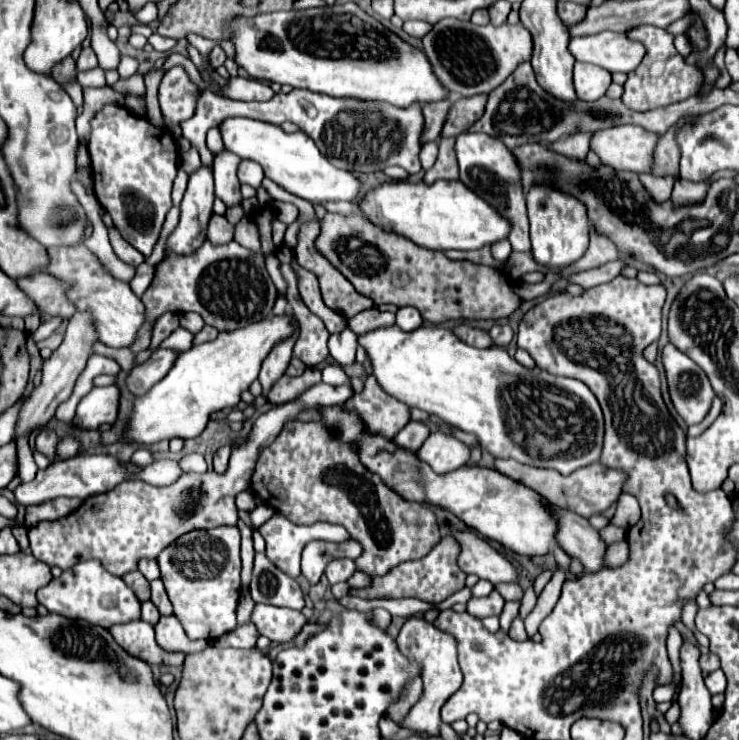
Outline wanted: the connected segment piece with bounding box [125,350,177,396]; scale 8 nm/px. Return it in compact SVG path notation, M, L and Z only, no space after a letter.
M171 350L153 352L153 356L147 362L135 366L127 374L127 378L125 378L127 390L133 396L149 390L149 386L153 386L153 384L157 384L157 380L165 378L165 374L169 372L169 366L173 366L173 358L177 358L177 354L171 352Z

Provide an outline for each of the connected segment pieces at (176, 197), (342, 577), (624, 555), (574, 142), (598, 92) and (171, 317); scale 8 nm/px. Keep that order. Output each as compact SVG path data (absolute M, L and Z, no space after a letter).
M179 168L177 172L177 178L175 178L175 184L173 184L173 204L179 206L181 204L181 198L183 198L183 192L187 188L187 172L183 168Z
M349 558L333 560L333 562L327 566L327 570L325 570L325 576L327 576L329 584L347 582L353 574L355 574L355 566L353 566L353 560L349 560Z
M625 540L609 544L609 568L619 568L629 558L629 546Z
M589 132L589 134L573 134L571 138L559 138L557 142L553 142L553 150L561 150L563 154L573 154L575 158L585 158L587 152L589 152L589 142L591 142L591 136L595 132Z
M575 62L573 70L573 82L575 90L581 100L593 102L605 94L605 90L611 84L611 74L599 66L585 64L585 62Z
M165 312L157 318L155 328L153 328L153 338L151 338L151 348L159 346L175 328L179 326L179 316L173 312Z

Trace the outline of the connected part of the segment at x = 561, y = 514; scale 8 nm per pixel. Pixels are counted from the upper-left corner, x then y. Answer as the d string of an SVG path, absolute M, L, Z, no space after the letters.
M553 506L553 512L561 522L561 530L557 532L559 546L571 558L577 558L587 572L603 570L607 566L605 564L607 544L603 542L599 530L595 530L587 518L577 516L575 512L561 510L557 506Z

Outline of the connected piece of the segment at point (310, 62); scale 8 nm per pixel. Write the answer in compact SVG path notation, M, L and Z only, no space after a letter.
M355 2L239 18L231 26L235 30L235 62L257 80L307 88L335 98L379 100L399 108L449 98L449 90L437 80L425 52L387 30Z

